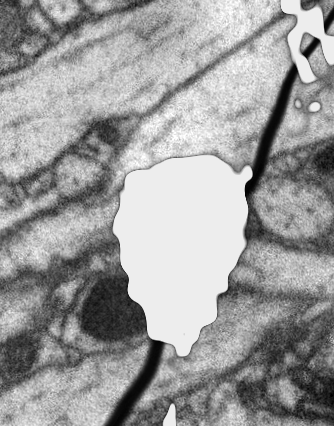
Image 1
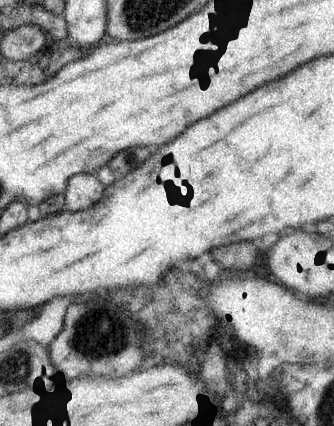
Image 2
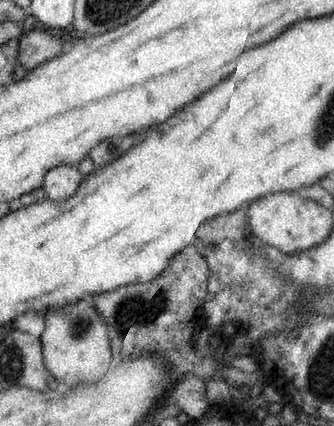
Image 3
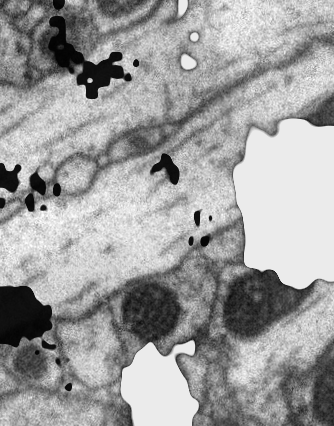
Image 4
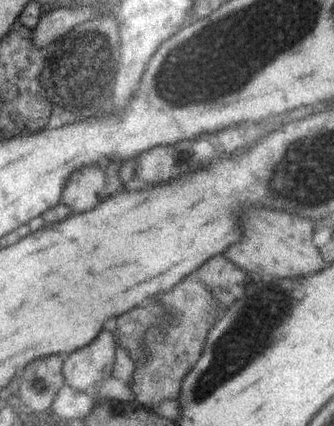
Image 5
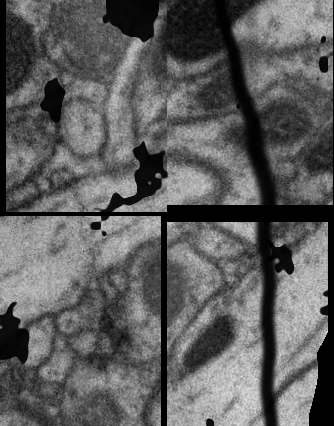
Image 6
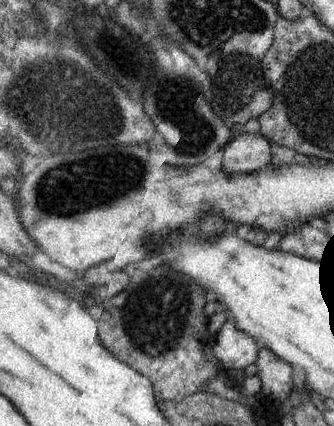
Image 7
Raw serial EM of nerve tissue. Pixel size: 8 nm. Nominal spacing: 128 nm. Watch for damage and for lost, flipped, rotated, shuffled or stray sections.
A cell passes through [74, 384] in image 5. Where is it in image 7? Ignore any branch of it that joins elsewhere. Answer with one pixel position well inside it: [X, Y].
[238, 350]

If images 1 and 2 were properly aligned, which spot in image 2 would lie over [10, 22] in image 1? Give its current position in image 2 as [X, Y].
[37, 40]

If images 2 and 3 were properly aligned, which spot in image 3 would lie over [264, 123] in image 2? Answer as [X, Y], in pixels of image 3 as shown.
[242, 87]

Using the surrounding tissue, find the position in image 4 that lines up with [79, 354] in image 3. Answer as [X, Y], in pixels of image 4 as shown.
[91, 349]

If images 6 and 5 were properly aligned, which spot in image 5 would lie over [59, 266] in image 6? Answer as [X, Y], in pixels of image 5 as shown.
[69, 301]

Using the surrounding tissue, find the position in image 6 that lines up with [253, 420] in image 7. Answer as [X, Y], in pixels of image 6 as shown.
[59, 378]

